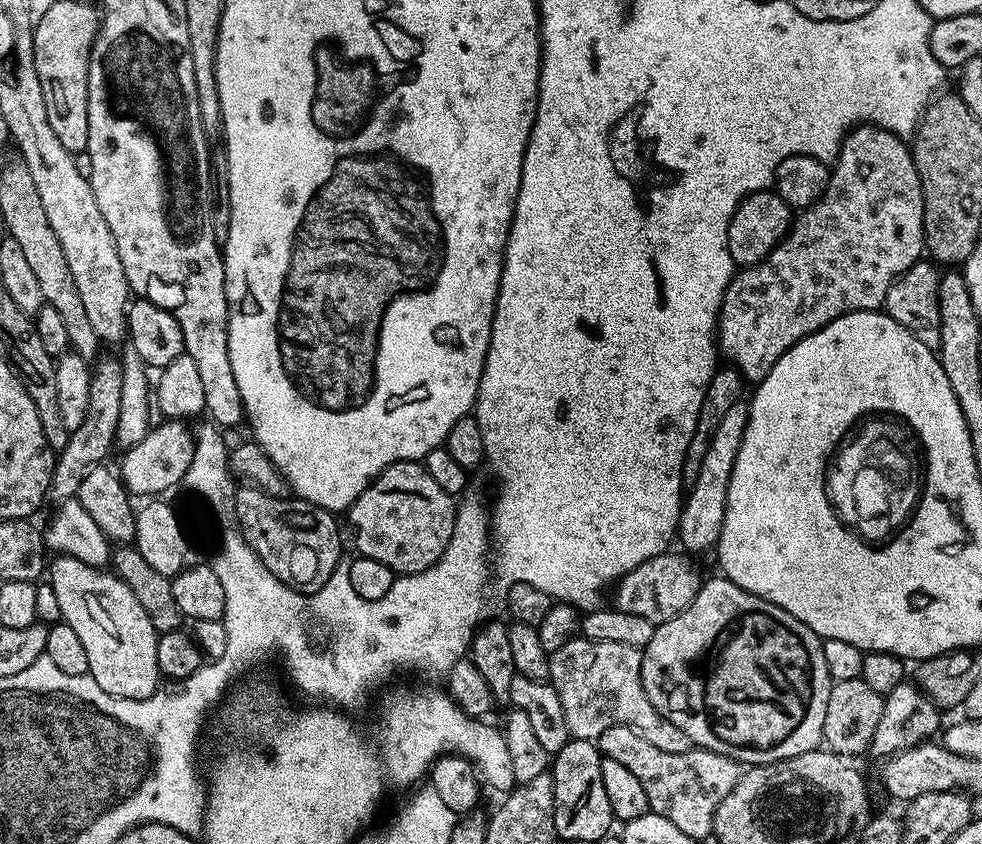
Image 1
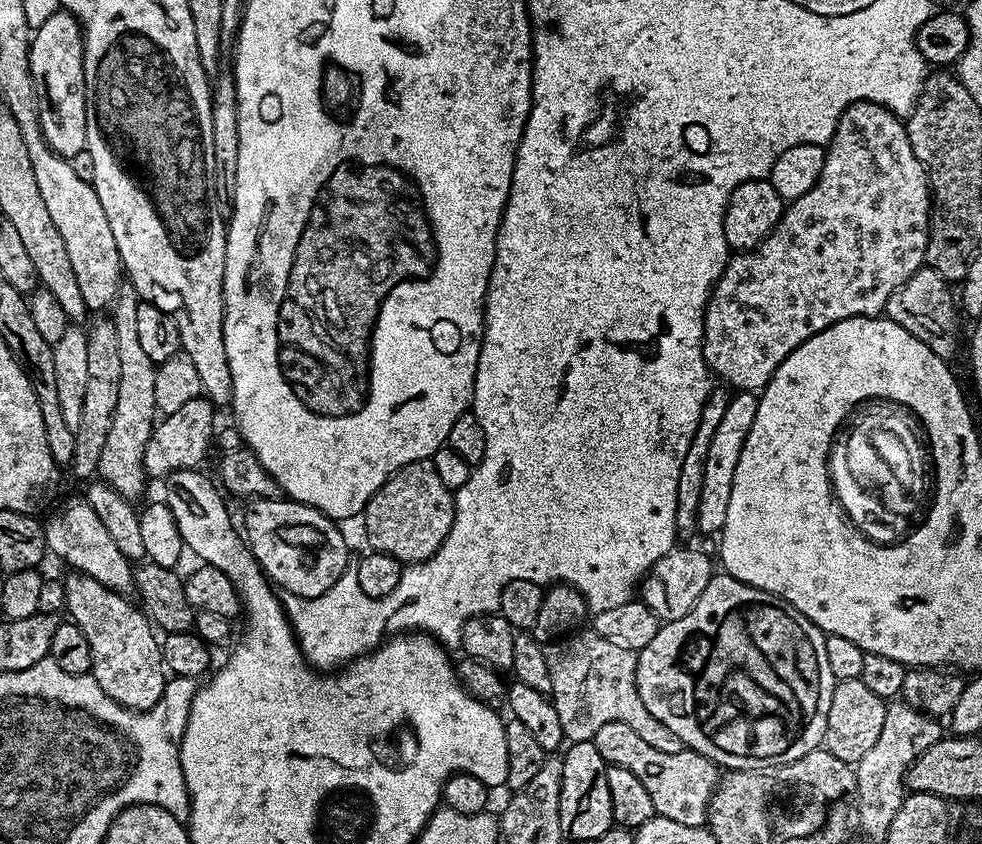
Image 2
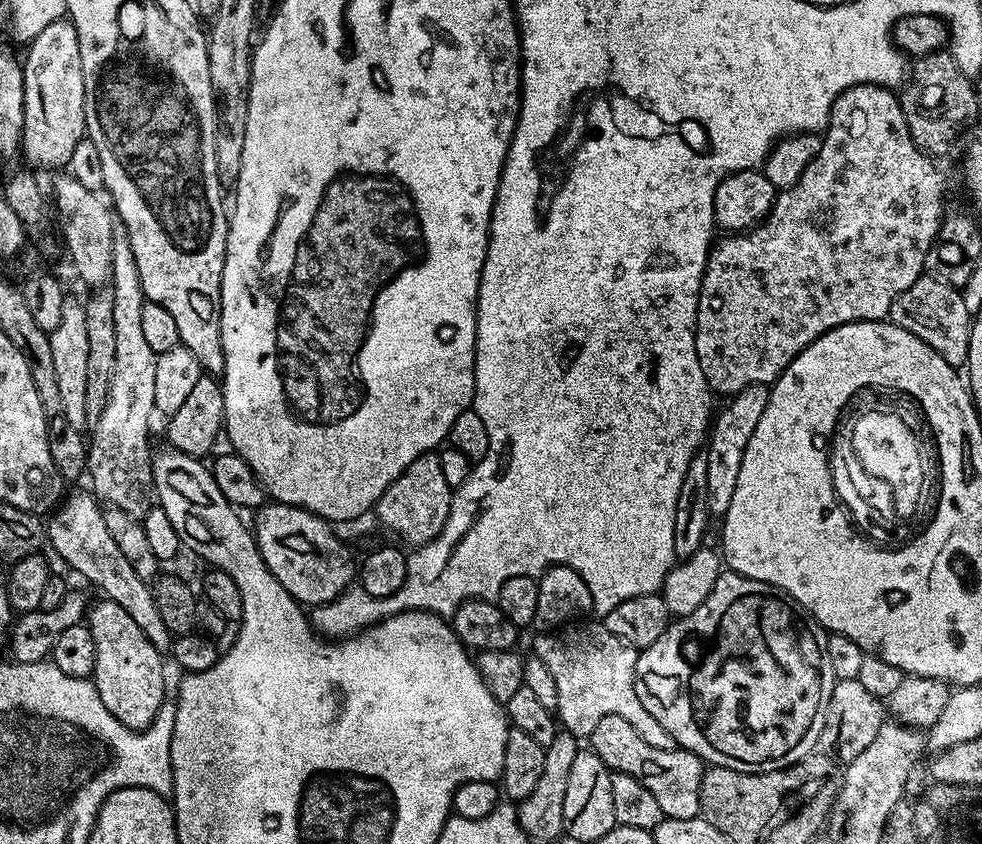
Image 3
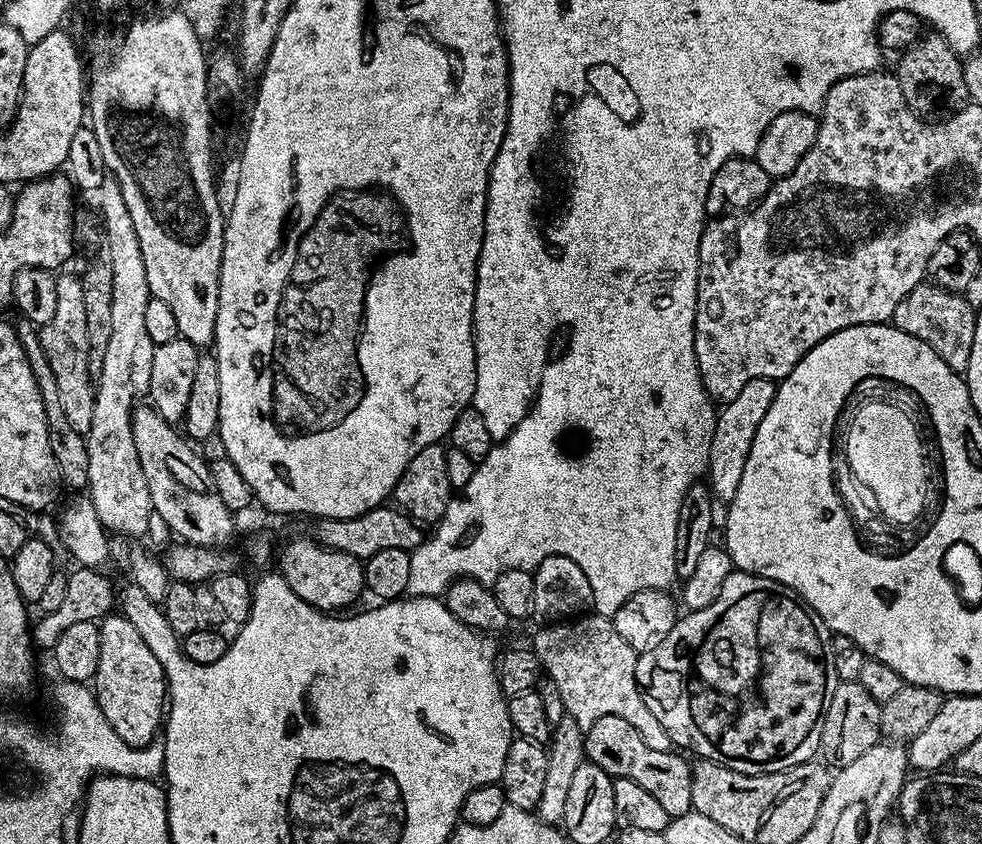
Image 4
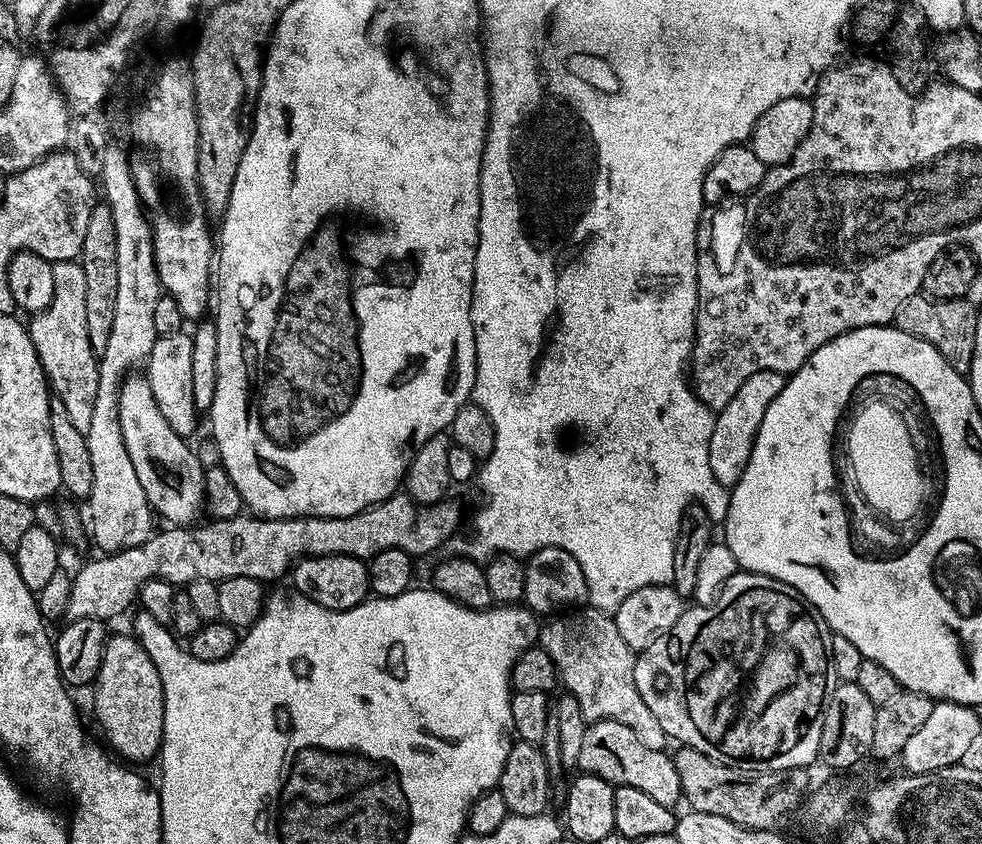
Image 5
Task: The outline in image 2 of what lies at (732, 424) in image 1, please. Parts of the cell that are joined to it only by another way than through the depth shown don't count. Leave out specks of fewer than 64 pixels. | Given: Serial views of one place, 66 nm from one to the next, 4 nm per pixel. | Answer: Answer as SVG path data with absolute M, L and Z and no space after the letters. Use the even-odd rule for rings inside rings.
M737 391L730 406L726 406L726 415L714 429L714 438L706 454L706 471L702 477L702 498L698 501L696 527L701 533L719 534L724 530L726 510L730 506L730 490L734 490L734 470L738 470L738 458L742 458L742 446L746 446L746 434L750 434L750 426L754 426L757 414L757 393Z

